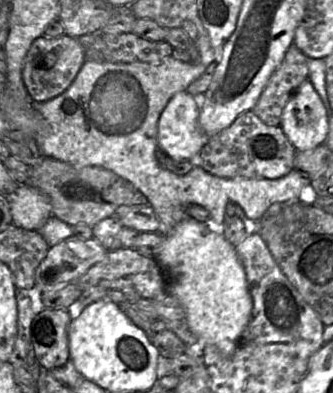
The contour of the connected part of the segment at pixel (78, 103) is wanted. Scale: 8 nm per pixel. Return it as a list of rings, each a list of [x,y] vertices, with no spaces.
[[[199,16],[193,20],[197,30],[195,44],[198,48],[200,63],[180,62],[173,57],[156,63],[124,64],[86,60],[74,81],[63,93],[45,102],[34,102],[34,108],[39,113],[39,129],[33,140],[41,153],[46,157],[76,167],[99,167],[109,170],[130,182],[148,199],[149,205],[160,221],[158,232],[162,235],[170,234],[181,221],[193,219],[186,215],[186,208],[189,205],[199,205],[205,208],[210,215],[210,219],[206,223],[213,231],[224,234],[223,223],[227,203],[237,203],[242,207],[249,220],[259,221],[273,204],[297,201],[305,187],[310,186],[313,189],[312,180],[301,176],[294,170],[277,179],[227,179],[208,173],[200,165],[194,165],[188,174],[178,176],[159,164],[157,132],[161,113],[176,93],[187,91],[189,85],[204,73],[207,66],[212,62],[219,61],[221,57],[221,50],[217,51],[212,48]]]

